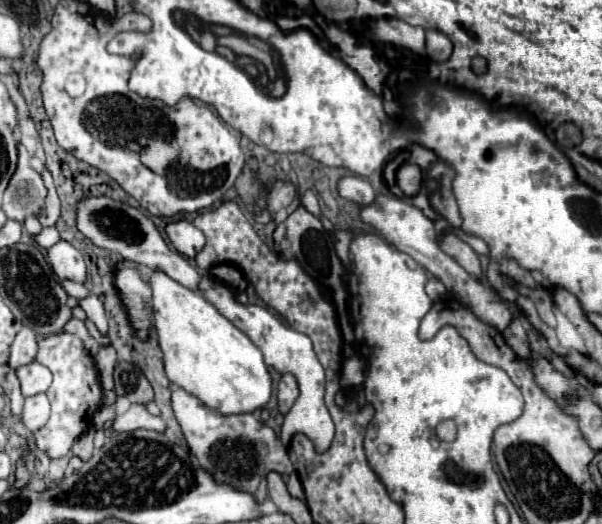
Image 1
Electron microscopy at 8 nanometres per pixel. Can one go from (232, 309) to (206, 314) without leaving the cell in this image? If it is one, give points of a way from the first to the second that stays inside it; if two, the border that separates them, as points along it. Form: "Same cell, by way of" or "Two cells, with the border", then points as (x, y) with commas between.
Two cells, with the border (197, 291), (201, 292), (201, 295), (209, 303), (212, 303), (223, 317), (226, 317), (239, 331), (247, 335), (261, 350), (263, 355)

